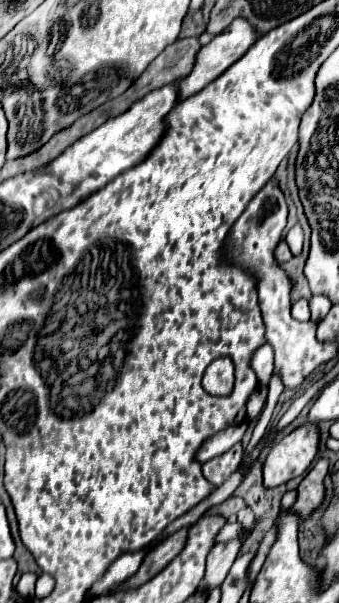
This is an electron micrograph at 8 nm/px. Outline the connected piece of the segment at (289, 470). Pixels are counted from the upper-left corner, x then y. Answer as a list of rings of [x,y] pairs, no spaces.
[[[315,423],[301,425],[287,437],[283,437],[269,451],[263,463],[263,485],[267,489],[273,489],[293,477],[303,475],[317,455],[317,445],[319,429]]]

